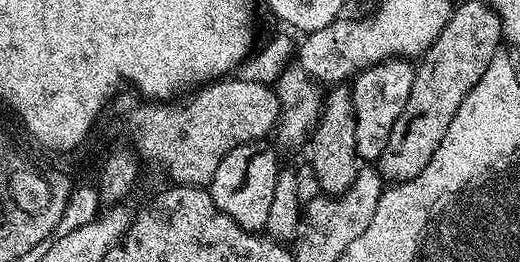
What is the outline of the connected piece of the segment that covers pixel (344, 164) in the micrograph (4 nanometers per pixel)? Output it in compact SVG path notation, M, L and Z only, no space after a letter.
M337 85L330 88L329 95L325 95L322 109L309 135L309 162L319 180L324 194L341 195L355 181L359 160L355 149L355 117L353 95L350 88Z

